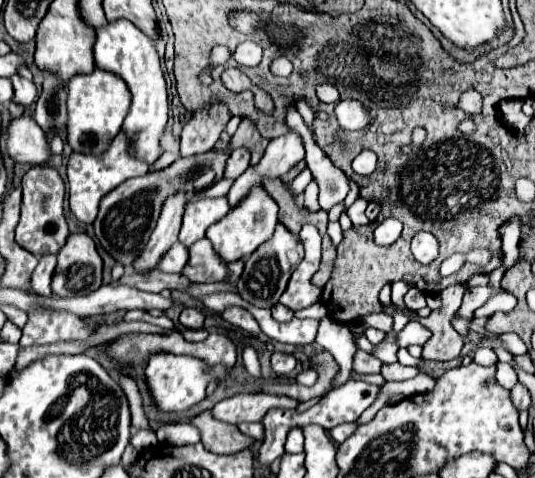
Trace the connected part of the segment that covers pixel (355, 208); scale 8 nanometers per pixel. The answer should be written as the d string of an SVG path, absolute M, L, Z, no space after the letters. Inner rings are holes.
M357 198L357 200L353 202L353 206L347 210L347 214L349 214L349 218L351 218L353 226L369 224L369 220L367 220L367 216L365 216L365 208L367 208L367 200Z

